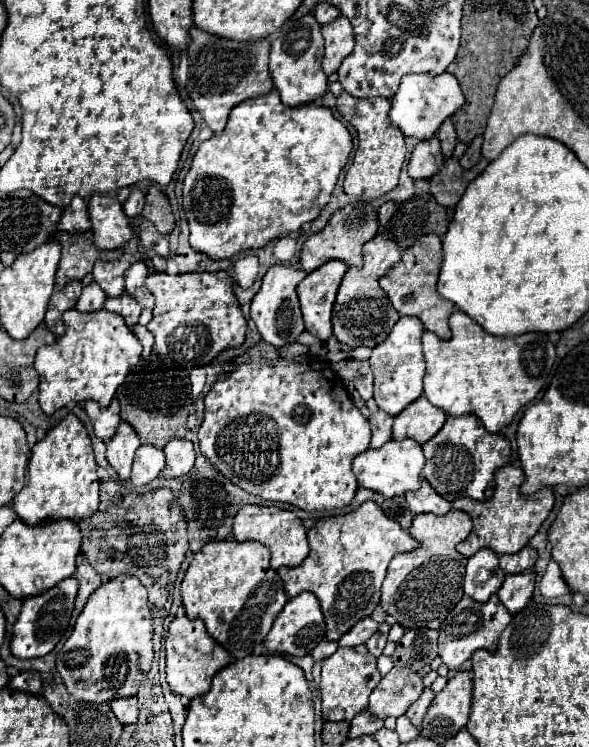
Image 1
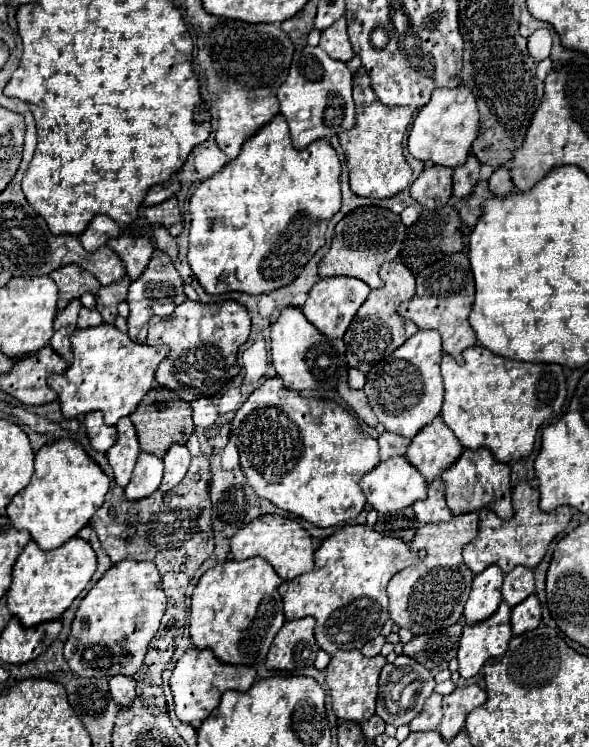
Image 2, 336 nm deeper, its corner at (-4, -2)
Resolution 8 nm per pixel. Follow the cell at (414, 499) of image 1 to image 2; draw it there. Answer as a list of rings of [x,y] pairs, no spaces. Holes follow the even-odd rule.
[[[440,478],[432,480],[430,484],[430,492],[426,500],[414,502],[412,504],[414,514],[418,518],[418,522],[422,524],[430,524],[430,522],[444,522],[452,518],[450,508],[446,506],[446,496],[444,496],[444,484]]]

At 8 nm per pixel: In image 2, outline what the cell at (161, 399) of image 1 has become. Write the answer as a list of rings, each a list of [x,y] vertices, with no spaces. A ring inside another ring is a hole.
[[[156,386],[156,388],[148,390],[146,396],[142,398],[142,402],[138,404],[138,408],[130,414],[130,418],[132,418],[136,432],[138,432],[140,450],[154,454],[158,458],[162,458],[172,444],[186,444],[190,434],[194,432],[190,404],[186,400],[178,398],[176,390],[170,390],[164,386]]]

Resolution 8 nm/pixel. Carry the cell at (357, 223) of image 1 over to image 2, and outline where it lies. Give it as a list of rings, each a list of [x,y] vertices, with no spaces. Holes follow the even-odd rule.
[[[362,206],[346,214],[334,228],[334,238],[330,250],[318,264],[318,274],[324,278],[330,276],[354,276],[366,282],[370,288],[380,288],[382,280],[378,268],[384,262],[390,262],[398,256],[400,246],[406,238],[406,228],[400,222],[400,216],[380,208],[380,206]]]

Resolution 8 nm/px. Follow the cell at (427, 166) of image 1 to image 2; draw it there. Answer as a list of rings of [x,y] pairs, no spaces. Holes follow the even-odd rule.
[[[428,166],[414,180],[410,194],[424,208],[440,208],[446,206],[452,196],[452,168],[448,166]]]

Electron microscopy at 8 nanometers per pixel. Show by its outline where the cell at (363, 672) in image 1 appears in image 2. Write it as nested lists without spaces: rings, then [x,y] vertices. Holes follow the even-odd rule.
[[[360,650],[344,652],[332,656],[328,668],[326,668],[326,684],[330,688],[332,708],[340,720],[354,720],[354,722],[366,722],[370,716],[374,716],[376,706],[376,686],[382,666],[386,664],[386,658],[382,654],[366,658]]]

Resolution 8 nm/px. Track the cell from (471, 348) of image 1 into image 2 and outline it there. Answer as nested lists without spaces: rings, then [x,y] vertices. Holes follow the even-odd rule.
[[[476,344],[462,352],[464,364],[458,364],[450,354],[442,356],[440,368],[444,378],[444,406],[442,420],[456,434],[456,438],[464,444],[464,448],[476,450],[480,446],[488,448],[498,462],[518,460],[528,456],[534,448],[536,432],[544,422],[552,422],[560,418],[562,406],[566,400],[566,378],[560,364],[532,364],[532,362],[516,362],[512,358],[496,356],[488,348]]]

